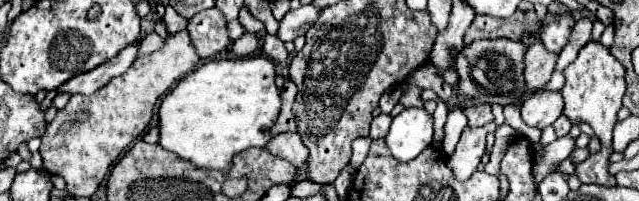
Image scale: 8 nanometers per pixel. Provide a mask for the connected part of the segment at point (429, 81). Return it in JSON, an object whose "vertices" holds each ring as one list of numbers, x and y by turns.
{"vertices":[[426,64,420,66,418,70,414,70,414,72,410,74,408,82,410,82,410,84,416,84,416,86,422,86,422,88,432,88,442,102,448,102,448,100,452,98,452,86,446,84,446,82,436,74,436,70,434,70,432,66,426,66]]}

